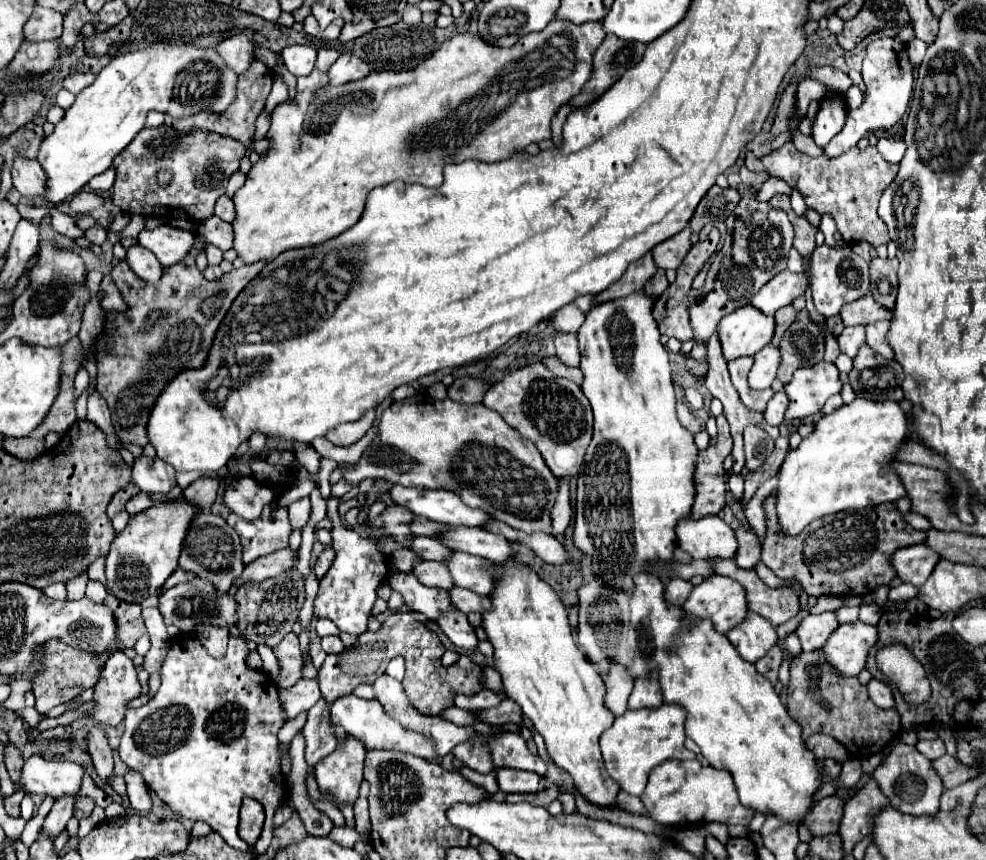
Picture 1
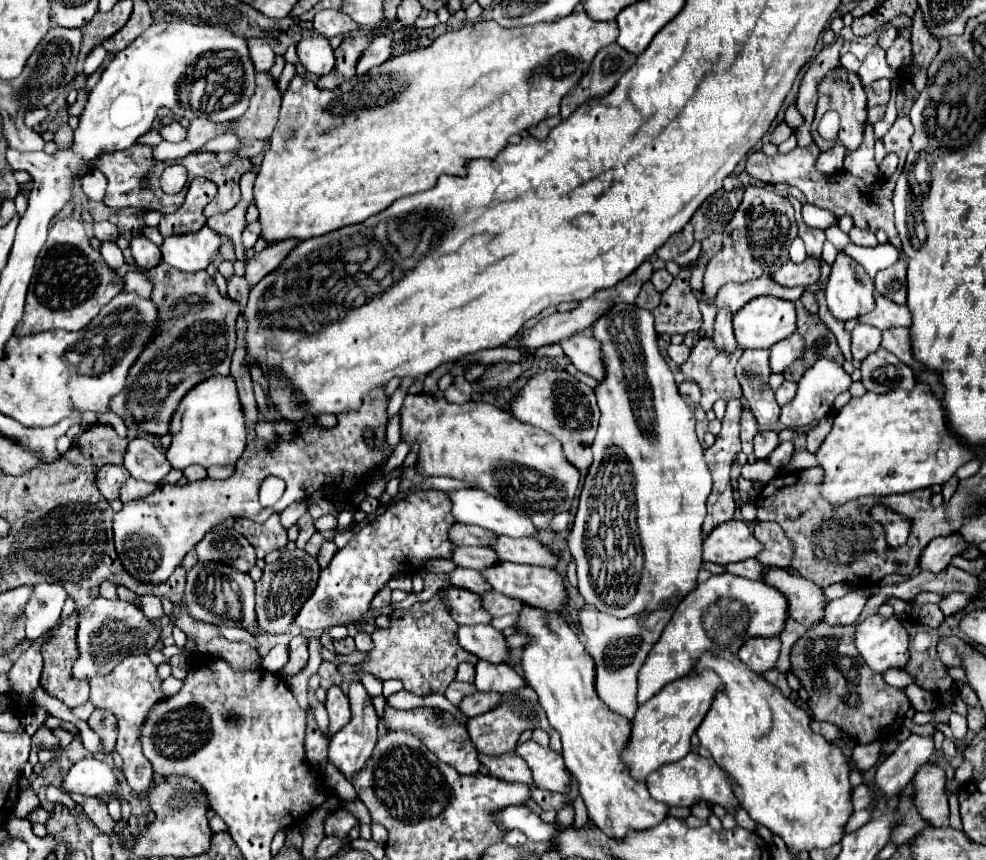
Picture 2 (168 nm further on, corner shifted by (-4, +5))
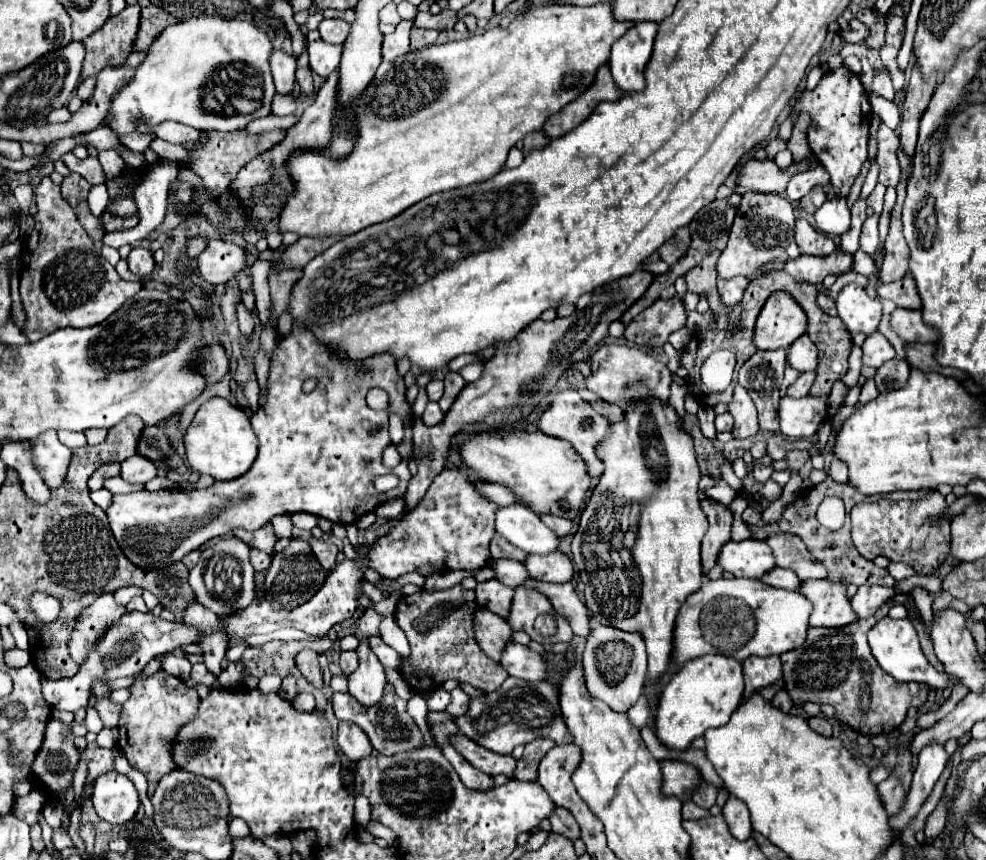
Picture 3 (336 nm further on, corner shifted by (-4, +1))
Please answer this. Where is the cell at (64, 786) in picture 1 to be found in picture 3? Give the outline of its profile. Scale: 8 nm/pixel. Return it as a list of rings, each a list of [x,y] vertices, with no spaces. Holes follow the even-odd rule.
[[[117,771],[103,773],[95,779],[95,793],[91,801],[97,815],[113,825],[133,821],[141,805],[133,781]]]

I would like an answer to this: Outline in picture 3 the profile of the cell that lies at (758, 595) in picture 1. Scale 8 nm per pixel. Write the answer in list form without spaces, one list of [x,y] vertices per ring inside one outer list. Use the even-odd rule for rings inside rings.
[[[809,579],[801,583],[801,593],[815,605],[809,625],[811,627],[845,627],[857,621],[845,583],[833,583],[827,579]]]

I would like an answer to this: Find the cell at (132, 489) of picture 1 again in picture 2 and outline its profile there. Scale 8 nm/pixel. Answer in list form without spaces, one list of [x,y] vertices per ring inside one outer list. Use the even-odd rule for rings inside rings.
[[[105,465],[103,469],[97,471],[99,491],[109,501],[119,499],[119,489],[125,485],[127,479],[129,479],[129,471],[125,471],[125,467],[119,467],[119,465]]]

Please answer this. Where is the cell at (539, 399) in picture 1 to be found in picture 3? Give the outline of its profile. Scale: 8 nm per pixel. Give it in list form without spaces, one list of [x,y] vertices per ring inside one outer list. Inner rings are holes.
[[[573,389],[559,393],[555,397],[553,405],[547,411],[543,411],[539,417],[539,431],[543,431],[545,435],[551,435],[551,437],[569,441],[575,447],[575,451],[585,459],[585,463],[589,467],[589,475],[593,475],[593,477],[601,477],[601,471],[605,469],[605,465],[601,463],[601,459],[595,453],[595,447],[609,433],[609,425],[611,423],[605,417],[601,417],[587,401],[583,401],[579,397],[579,393]]]

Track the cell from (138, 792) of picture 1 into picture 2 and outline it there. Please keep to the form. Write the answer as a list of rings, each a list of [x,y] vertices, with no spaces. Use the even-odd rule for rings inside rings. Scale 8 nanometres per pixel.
[[[129,655],[123,659],[111,673],[103,677],[91,679],[91,697],[89,701],[95,705],[95,709],[111,711],[119,721],[119,737],[117,737],[117,753],[123,757],[123,775],[129,783],[129,787],[137,795],[147,795],[153,783],[153,771],[151,763],[145,759],[141,745],[137,741],[139,727],[145,721],[145,715],[149,709],[161,701],[161,679],[155,673],[155,665],[149,661],[147,655]]]

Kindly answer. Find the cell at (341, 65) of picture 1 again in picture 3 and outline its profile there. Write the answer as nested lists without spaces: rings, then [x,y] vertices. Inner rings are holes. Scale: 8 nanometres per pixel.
[[[401,21],[397,31],[383,37],[383,61],[395,61],[409,53],[409,31],[413,21]]]

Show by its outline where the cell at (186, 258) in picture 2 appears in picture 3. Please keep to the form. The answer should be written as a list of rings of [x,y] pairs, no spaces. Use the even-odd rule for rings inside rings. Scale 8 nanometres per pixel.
[[[211,239],[207,249],[199,255],[199,273],[213,285],[229,283],[245,267],[247,267],[245,249],[231,241]]]

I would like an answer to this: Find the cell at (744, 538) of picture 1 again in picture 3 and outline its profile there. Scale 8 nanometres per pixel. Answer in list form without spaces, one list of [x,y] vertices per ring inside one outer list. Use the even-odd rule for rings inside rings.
[[[777,533],[767,539],[767,545],[773,549],[777,567],[787,567],[799,575],[801,581],[807,579],[825,579],[827,571],[813,555],[809,555],[805,543],[791,533]]]

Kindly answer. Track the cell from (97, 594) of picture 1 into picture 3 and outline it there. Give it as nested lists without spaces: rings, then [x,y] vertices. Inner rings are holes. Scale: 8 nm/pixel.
[[[123,587],[123,589],[117,589],[113,595],[119,605],[127,605],[135,595],[141,595],[141,589],[139,587]]]

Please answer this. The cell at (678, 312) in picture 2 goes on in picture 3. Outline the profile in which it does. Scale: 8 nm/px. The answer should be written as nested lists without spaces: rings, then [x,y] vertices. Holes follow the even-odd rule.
[[[679,297],[657,299],[651,307],[639,313],[625,329],[625,339],[635,345],[663,347],[667,337],[681,329],[687,321],[687,311]]]

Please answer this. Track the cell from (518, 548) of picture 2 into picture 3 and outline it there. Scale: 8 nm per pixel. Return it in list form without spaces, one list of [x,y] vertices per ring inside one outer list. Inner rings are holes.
[[[555,551],[551,555],[529,555],[525,567],[533,579],[547,583],[567,583],[575,575],[571,559],[561,551]]]

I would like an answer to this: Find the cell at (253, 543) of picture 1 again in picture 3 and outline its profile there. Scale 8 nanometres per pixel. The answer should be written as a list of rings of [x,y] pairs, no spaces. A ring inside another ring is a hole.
[[[267,523],[265,527],[257,529],[257,531],[245,531],[245,529],[235,529],[233,531],[235,537],[243,539],[245,543],[249,543],[251,547],[255,549],[261,549],[261,551],[267,551],[267,553],[273,553],[273,545],[277,541],[275,533],[273,533],[273,525]]]

